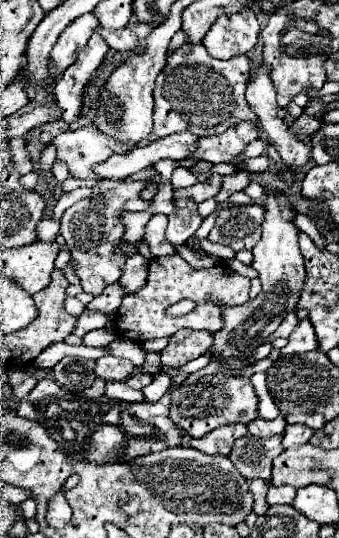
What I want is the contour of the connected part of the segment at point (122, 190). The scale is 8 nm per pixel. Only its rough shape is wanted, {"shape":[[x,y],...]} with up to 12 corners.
{"shape":[[100,180],[64,212],[60,234],[84,292],[120,280],[122,214],[148,202],[138,182]]}

